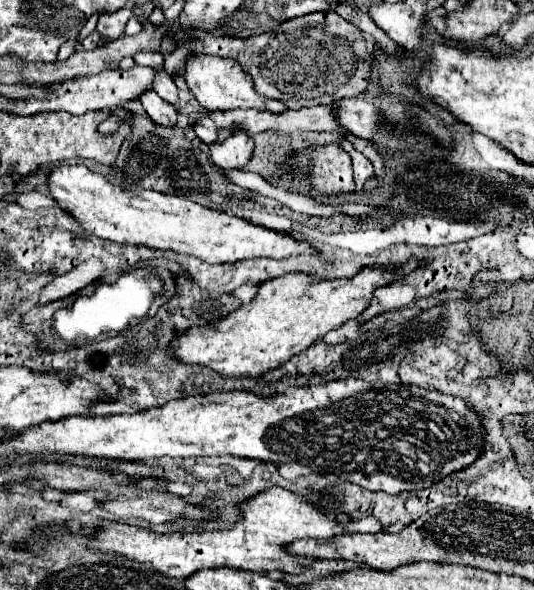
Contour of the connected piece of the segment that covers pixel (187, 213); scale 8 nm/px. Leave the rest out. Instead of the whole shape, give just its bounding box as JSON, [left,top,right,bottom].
[46,164,316,264]

